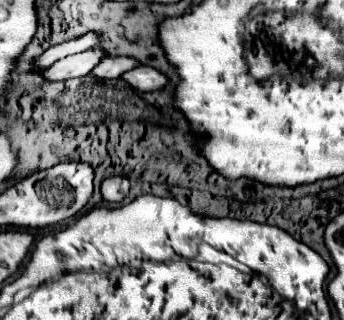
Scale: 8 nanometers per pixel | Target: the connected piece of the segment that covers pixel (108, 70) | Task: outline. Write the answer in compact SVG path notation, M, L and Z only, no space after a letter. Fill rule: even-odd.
M105 56L93 70L91 70L91 76L95 78L101 78L101 80L111 80L111 78L119 78L121 72L127 72L131 68L137 66L137 60L129 60L127 56L117 56L117 58L111 58L111 56Z

